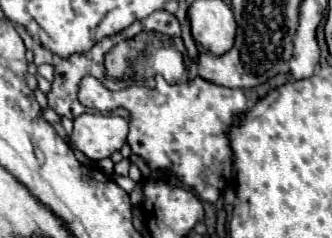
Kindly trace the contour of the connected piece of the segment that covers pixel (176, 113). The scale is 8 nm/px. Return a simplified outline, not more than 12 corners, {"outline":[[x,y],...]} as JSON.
{"outline":[[202,78],[78,100],[132,114],[128,144],[152,170],[216,202],[234,170],[242,90]]}

